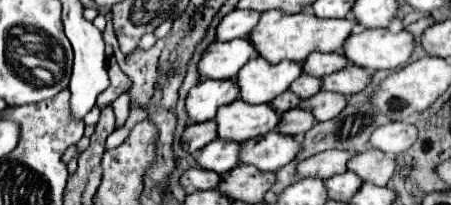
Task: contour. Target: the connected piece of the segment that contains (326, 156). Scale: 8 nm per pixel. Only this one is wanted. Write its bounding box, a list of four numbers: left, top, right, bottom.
[295,150,351,180]

